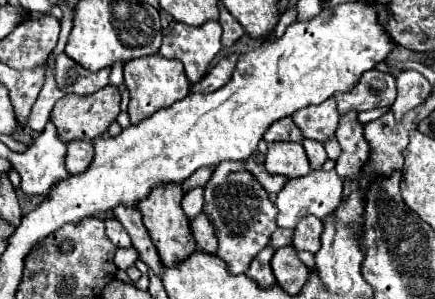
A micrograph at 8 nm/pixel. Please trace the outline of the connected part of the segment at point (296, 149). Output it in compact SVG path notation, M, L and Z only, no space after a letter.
M277 141L277 143L269 143L265 169L273 175L287 175L291 179L291 177L307 175L311 171L311 163L301 143Z

